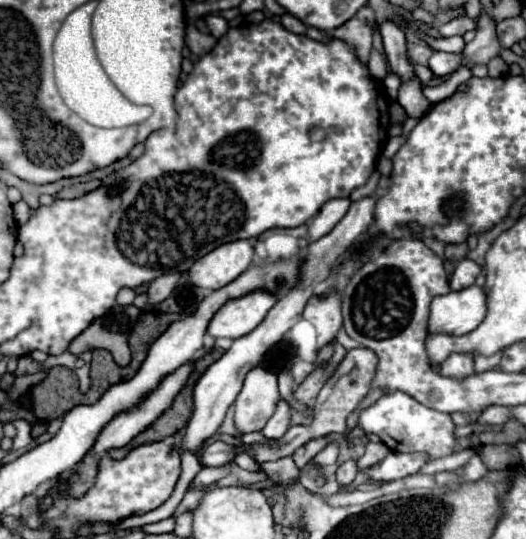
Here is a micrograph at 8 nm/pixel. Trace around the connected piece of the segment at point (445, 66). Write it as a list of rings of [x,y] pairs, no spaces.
[[[434,51],[432,57],[428,59],[428,67],[432,69],[434,75],[442,77],[442,75],[450,75],[454,73],[460,65],[464,65],[466,59],[464,55],[456,55],[456,53],[440,53],[440,51]]]

